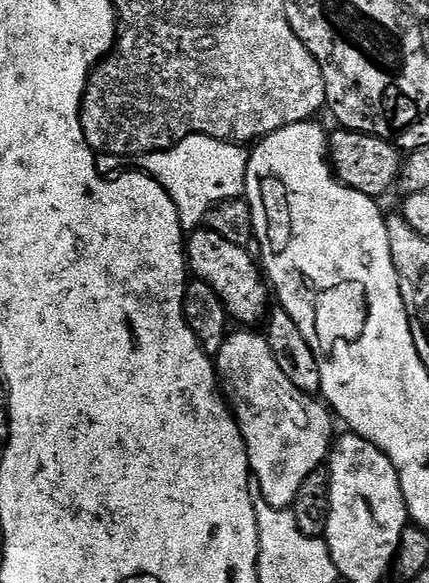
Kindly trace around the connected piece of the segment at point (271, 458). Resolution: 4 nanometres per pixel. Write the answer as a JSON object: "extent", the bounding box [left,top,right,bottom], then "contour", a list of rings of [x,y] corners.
{"extent":[213,328,329,510],"contour":[[[239,328],[236,334],[234,331],[224,338],[213,358],[215,373],[222,393],[229,399],[239,437],[243,441],[249,474],[254,485],[256,482],[263,493],[262,501],[278,510],[286,510],[304,489],[303,481],[311,470],[307,462],[322,463],[329,453],[327,422],[323,419],[324,407],[319,405],[320,407],[315,406],[312,410],[307,410],[306,404],[303,403],[304,395],[287,379],[285,372],[277,368],[277,360],[273,360],[273,352],[266,337],[262,333],[250,334],[247,330],[250,329]]]}

